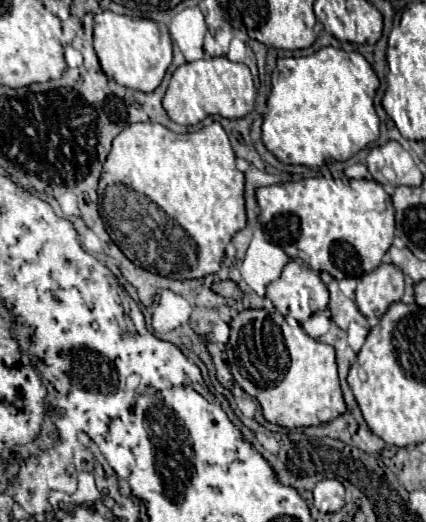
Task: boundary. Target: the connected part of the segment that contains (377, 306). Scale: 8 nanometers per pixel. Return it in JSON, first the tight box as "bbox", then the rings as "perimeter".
{"bbox":[356,264,404,318],"perimeter":[[[380,264],[362,276],[356,288],[356,304],[366,318],[382,316],[392,302],[404,294],[404,274],[394,264]]]}

